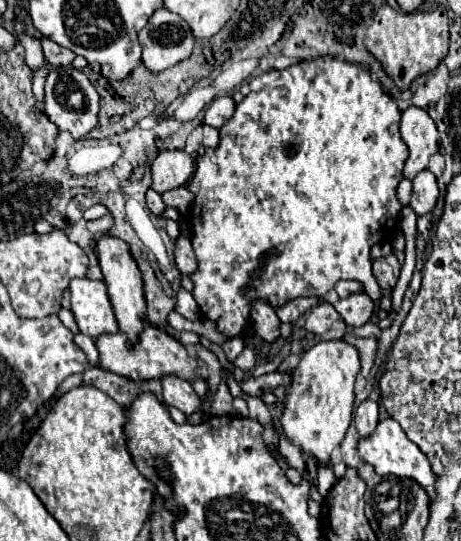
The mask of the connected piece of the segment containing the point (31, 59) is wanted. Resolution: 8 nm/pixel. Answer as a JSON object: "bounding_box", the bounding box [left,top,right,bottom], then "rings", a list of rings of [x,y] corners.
{"bounding_box":[18,33,46,73],"rings":[[[22,33],[22,35],[18,35],[18,41],[24,45],[24,49],[26,49],[26,63],[28,63],[28,67],[36,73],[38,69],[42,69],[42,67],[46,67],[46,59],[44,59],[44,55],[42,55],[42,47],[40,47],[40,41],[38,39],[32,39],[32,37],[28,37],[26,33]]]}

